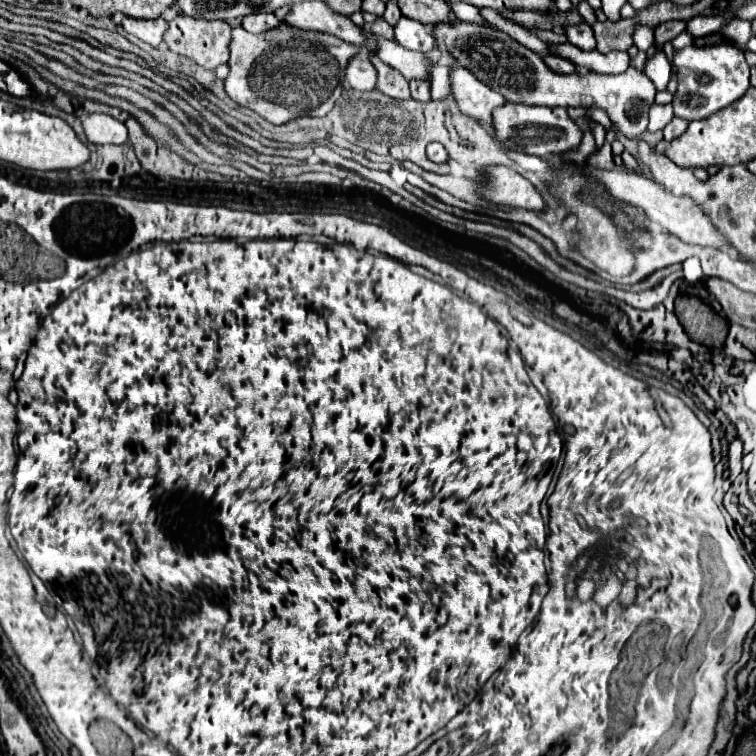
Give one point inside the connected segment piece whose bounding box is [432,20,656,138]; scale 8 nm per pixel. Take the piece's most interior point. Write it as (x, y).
(520, 75)

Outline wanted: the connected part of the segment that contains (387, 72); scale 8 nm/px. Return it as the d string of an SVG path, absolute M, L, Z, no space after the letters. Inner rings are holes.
M370 56L376 72L378 72L378 90L386 96L398 98L398 100L406 100L410 98L410 88L408 82L404 82L404 76L398 70L392 70L390 66L386 66L384 62L376 60L374 56Z

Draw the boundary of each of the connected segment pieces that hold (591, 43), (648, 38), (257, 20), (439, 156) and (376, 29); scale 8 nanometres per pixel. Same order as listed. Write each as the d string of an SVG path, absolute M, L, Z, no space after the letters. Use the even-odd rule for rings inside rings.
M578 24L578 26L568 26L566 28L566 36L568 36L568 42L578 46L580 50L586 50L586 52L592 52L596 50L596 40L592 38L592 30L588 24Z
M636 26L634 30L634 44L640 48L640 50L648 50L654 42L654 30L648 28L648 26Z
M264 12L264 14L248 14L242 18L242 26L252 32L252 34L260 34L260 32L266 32L274 26L278 26L280 20L272 14L272 12Z
M430 142L428 148L426 148L426 154L434 162L446 162L448 160L448 152L446 152L446 148L440 142Z
M378 16L378 18L370 24L370 30L372 30L374 34L378 34L378 36L388 38L388 40L394 38L394 30L392 30L392 26L390 26L382 16Z

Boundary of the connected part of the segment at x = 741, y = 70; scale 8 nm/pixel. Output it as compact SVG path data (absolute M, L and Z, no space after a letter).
M730 44L686 46L680 50L674 50L672 64L678 78L678 90L672 100L674 116L684 118L688 122L712 116L714 112L742 98L744 92L750 88L750 66L746 64L744 52Z

